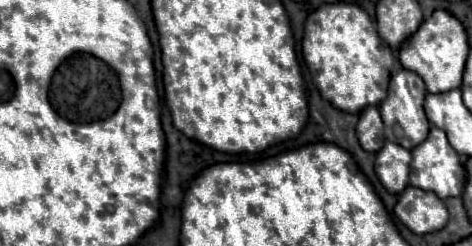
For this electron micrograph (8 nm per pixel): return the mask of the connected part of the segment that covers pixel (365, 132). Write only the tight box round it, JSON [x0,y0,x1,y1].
[356,106,384,152]

